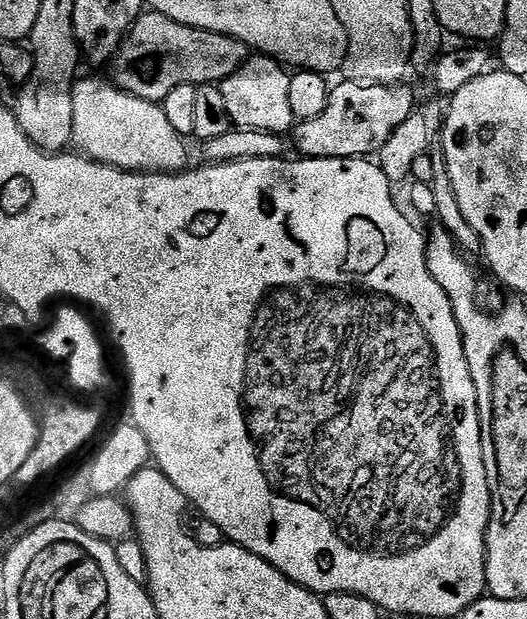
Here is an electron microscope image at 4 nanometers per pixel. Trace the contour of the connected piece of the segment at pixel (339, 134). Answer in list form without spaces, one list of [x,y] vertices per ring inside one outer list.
[[[341,80],[340,86],[328,95],[328,106],[315,119],[299,122],[291,130],[290,145],[297,149],[301,158],[335,157],[371,158],[379,154],[384,144],[400,124],[406,122],[417,108],[416,97],[407,89],[407,84],[362,85],[359,81]]]

